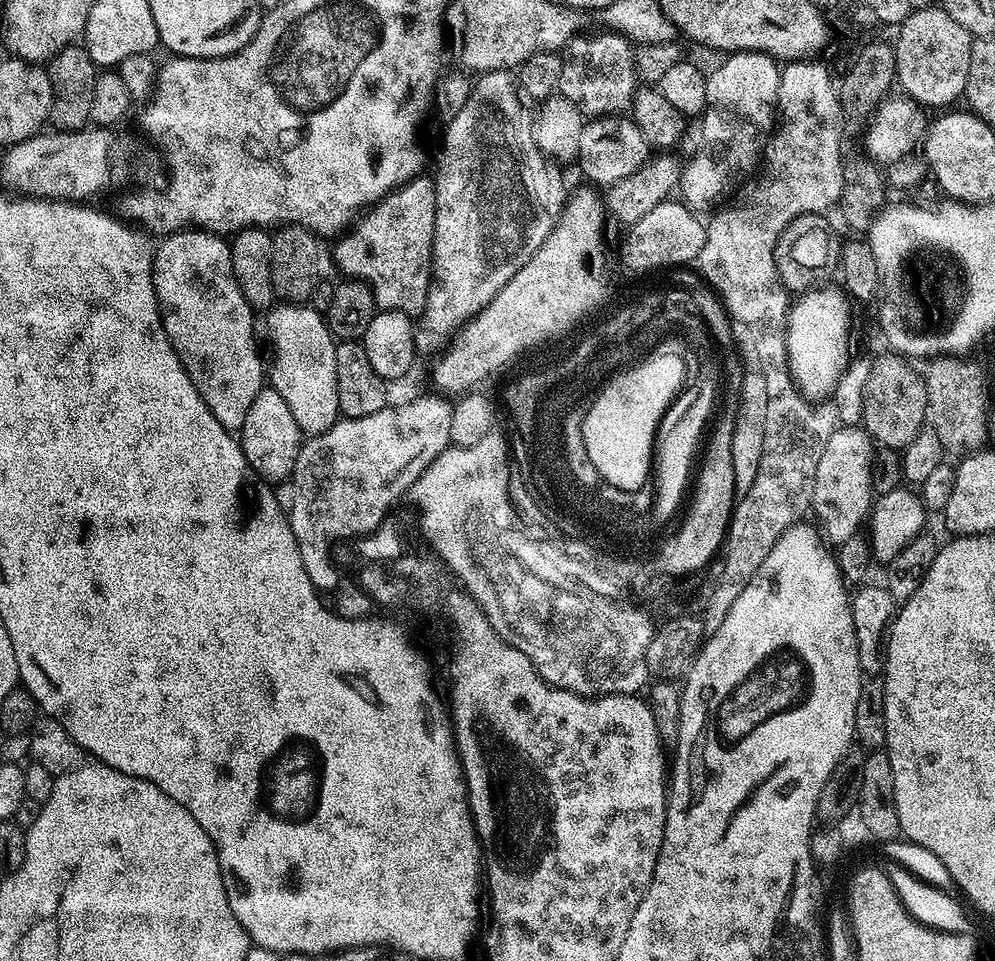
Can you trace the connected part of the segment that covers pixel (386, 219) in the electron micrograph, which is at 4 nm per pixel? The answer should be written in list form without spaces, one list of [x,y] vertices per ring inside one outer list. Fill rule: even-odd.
[[[421,174],[415,180],[408,181],[403,184],[401,188],[397,188],[394,192],[389,192],[377,204],[373,204],[371,208],[367,209],[351,225],[350,230],[345,231],[343,235],[335,241],[336,244],[336,264],[344,271],[343,275],[348,278],[355,278],[364,281],[365,284],[371,288],[374,298],[376,299],[377,309],[383,310],[389,308],[390,310],[398,310],[404,312],[407,316],[418,318],[424,312],[426,306],[426,298],[428,297],[428,287],[432,284],[432,247],[434,246],[434,214],[436,213],[436,182],[431,175]]]

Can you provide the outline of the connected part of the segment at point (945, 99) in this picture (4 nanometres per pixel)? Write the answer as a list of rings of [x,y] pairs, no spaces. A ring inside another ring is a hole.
[[[939,6],[910,14],[898,25],[897,32],[900,33],[894,39],[896,80],[904,87],[901,89],[929,109],[944,110],[955,105],[952,103],[964,96],[966,78],[970,78],[970,50],[974,37]]]

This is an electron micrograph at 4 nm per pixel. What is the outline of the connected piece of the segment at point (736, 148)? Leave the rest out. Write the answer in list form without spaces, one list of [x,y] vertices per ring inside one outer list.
[[[733,52],[721,60],[724,61],[713,72],[707,73],[706,106],[699,121],[700,145],[697,146],[696,153],[689,158],[688,164],[686,160],[680,173],[679,195],[683,203],[697,214],[708,214],[719,209],[729,199],[727,196],[752,171],[755,173],[761,167],[764,148],[768,145],[768,138],[772,135],[778,119],[776,103],[781,65],[765,52]]]

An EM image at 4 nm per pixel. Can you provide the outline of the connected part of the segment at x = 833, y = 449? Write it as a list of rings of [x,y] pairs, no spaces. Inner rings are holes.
[[[839,425],[831,434],[826,447],[822,452],[815,474],[814,494],[812,495],[813,511],[817,512],[824,526],[825,537],[835,545],[854,536],[861,528],[860,524],[869,517],[871,506],[874,502],[872,489],[872,462],[875,455],[874,442],[868,432],[861,426]]]

